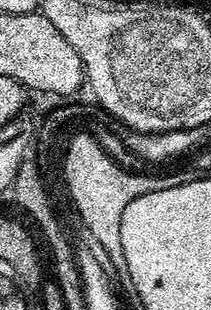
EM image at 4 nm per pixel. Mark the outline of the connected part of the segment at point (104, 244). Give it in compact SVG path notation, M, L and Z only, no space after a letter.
M88 132L73 136L72 143L63 151L62 161L63 185L68 186L69 192L72 193L72 202L76 205L85 228L96 240L95 245L99 253L113 271L126 271L126 256L122 252L120 231L122 212L126 212L126 204L130 204L130 200L138 200L138 196L146 196L146 192L170 188L168 180L171 173L146 174L147 172L137 172L119 166Z

